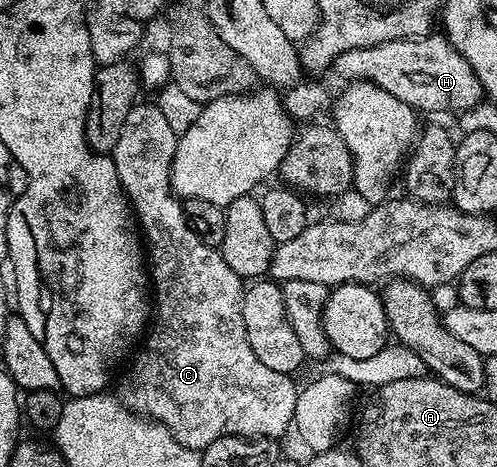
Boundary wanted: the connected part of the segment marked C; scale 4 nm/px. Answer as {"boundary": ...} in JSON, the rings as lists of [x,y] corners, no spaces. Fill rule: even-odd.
{"boundary":[[[138,103],[126,115],[122,139],[118,139],[118,147],[110,155],[146,242],[150,285],[154,290],[154,320],[147,334],[148,342],[144,350],[142,345],[135,354],[136,362],[127,366],[128,374],[120,381],[118,400],[132,412],[164,425],[178,443],[197,451],[223,437],[280,439],[287,429],[289,432],[293,428],[298,385],[289,374],[270,371],[254,355],[250,339],[246,339],[246,323],[242,323],[245,282],[230,271],[223,253],[206,247],[188,225],[181,198],[172,192],[172,160],[177,140],[178,134],[166,123],[159,104]]]}

